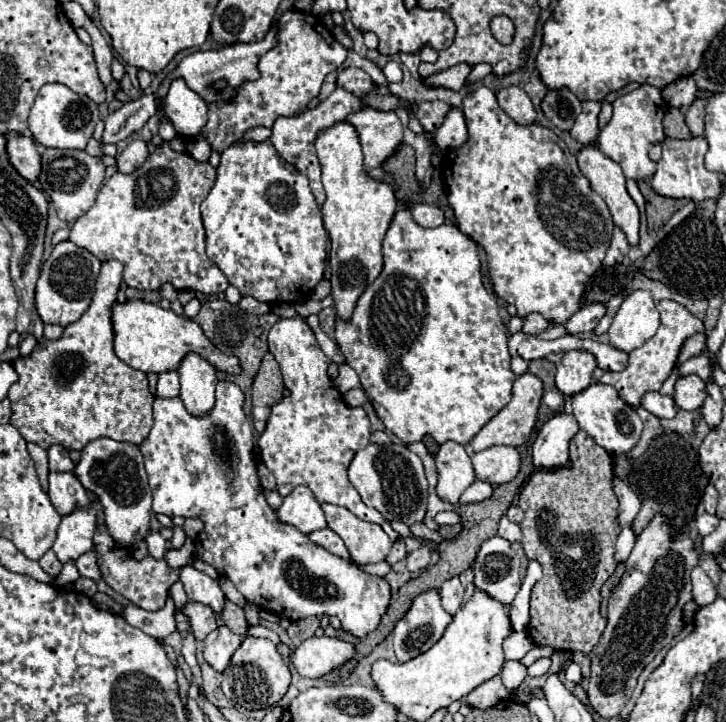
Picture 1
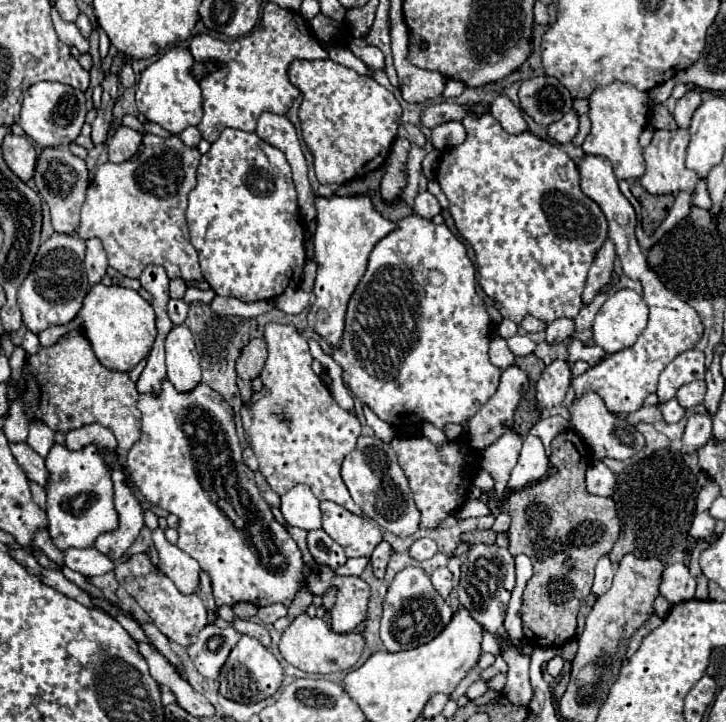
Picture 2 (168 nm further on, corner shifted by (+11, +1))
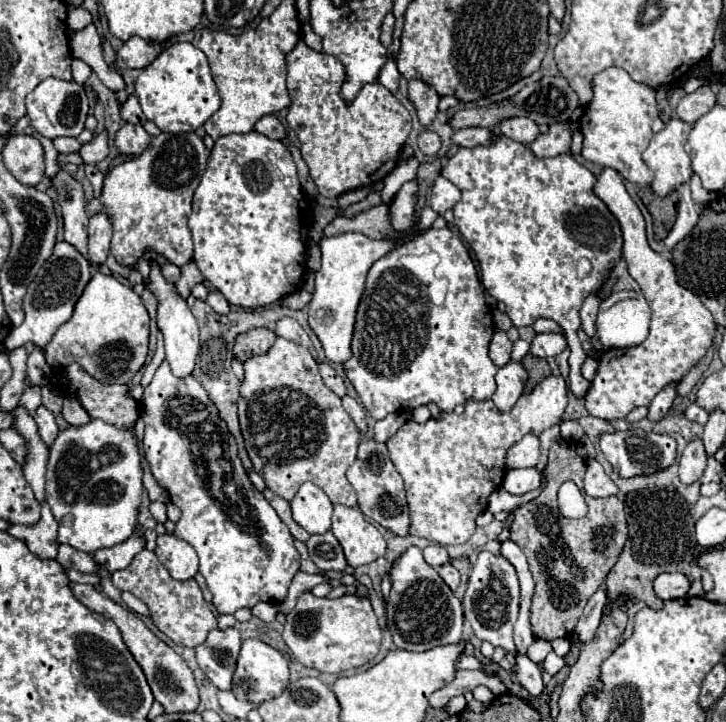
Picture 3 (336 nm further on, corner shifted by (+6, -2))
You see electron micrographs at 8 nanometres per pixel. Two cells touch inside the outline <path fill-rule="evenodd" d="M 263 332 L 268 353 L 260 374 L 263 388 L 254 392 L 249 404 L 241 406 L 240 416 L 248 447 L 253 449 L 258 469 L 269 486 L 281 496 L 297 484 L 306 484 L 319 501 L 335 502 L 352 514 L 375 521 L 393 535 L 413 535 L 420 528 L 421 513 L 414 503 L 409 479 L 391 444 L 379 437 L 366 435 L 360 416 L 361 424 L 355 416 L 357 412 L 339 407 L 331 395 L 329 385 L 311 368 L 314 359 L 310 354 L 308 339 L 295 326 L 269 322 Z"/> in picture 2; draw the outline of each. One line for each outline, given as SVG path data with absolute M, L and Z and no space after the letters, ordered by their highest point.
M269 322L263 332L268 353L260 374L263 388L261 391L255 391L249 404L242 405L240 411L246 442L248 447L253 449L259 471L278 496L285 494L297 484L306 484L319 501L335 502L352 514L364 516L361 508L351 499L340 474L345 456L353 451L359 435L364 434L364 424L360 416L361 424L355 416L357 412L339 407L331 395L329 385L311 368L314 359L310 354L308 339L295 326Z
M365 433L359 435L357 445L341 464L340 474L351 499L361 508L364 518L375 521L383 530L402 537L411 536L420 528L421 513L414 503L409 479L390 443L379 437L369 437Z

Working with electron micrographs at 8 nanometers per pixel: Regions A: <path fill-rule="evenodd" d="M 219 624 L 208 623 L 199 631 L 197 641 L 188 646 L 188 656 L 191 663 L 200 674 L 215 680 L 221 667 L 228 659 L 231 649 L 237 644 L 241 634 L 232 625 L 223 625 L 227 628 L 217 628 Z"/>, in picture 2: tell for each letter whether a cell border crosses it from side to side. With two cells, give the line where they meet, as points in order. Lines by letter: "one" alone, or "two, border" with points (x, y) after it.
A: one

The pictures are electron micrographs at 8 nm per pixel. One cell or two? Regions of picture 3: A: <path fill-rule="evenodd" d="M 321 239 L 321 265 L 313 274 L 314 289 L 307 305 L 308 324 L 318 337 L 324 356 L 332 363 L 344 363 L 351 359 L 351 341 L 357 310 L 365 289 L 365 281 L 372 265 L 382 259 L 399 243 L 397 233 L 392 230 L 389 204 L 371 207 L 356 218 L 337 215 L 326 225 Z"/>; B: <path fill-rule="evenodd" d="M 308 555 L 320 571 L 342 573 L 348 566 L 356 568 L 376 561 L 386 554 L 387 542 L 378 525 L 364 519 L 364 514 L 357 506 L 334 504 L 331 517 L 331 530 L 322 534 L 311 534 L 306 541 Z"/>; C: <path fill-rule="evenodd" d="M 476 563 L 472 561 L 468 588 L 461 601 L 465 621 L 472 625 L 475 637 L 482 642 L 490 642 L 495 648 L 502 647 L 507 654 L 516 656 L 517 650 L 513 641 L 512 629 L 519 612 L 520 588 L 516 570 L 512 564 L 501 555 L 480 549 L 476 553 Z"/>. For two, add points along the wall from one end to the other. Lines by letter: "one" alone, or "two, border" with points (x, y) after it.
A: two, border (324, 238), (339, 234), (342, 231), (357, 231), (374, 239), (397, 238)
B: two, border (331, 530), (341, 548), (349, 565)
C: one

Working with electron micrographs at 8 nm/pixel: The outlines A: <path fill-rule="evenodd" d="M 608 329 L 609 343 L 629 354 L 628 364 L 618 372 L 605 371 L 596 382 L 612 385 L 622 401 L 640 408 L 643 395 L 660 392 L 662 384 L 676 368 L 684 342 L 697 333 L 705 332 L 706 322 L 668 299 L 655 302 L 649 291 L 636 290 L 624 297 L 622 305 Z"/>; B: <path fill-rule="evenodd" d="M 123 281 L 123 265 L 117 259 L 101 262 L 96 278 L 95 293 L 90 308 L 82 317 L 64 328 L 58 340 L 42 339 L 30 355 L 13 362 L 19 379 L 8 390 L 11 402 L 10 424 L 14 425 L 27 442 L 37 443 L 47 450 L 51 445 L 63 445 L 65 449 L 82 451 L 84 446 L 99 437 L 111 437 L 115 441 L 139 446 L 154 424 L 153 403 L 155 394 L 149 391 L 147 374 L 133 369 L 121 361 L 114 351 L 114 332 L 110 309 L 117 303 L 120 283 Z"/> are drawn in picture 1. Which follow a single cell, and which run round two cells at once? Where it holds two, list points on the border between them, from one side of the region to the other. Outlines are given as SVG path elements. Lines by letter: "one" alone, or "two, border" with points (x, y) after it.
A: two, border (656, 302), (655, 305), (659, 312), (657, 329), (640, 346), (628, 353)
B: one

